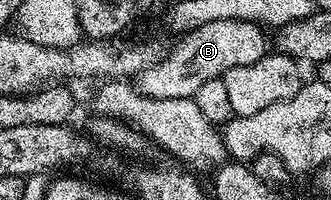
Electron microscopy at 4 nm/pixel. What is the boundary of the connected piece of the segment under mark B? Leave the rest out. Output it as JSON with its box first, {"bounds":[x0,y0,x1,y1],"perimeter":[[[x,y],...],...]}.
{"bounds":[134,21,269,99],"perimeter":[[[209,21],[186,32],[180,39],[183,40],[168,55],[166,52],[134,76],[134,86],[142,95],[158,99],[190,99],[205,81],[222,79],[229,69],[237,65],[251,65],[269,53],[268,32],[259,24],[249,21]]]}

